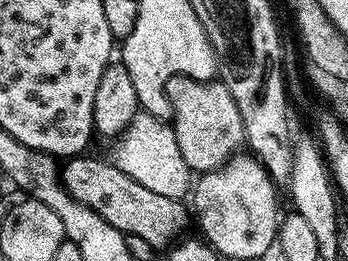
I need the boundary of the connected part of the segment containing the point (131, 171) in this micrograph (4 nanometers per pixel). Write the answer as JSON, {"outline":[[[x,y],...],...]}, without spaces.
{"outline":[[[141,110],[115,141],[114,147],[116,147],[116,156],[114,155],[116,168],[122,170],[122,174],[134,178],[134,182],[146,186],[146,190],[154,190],[154,194],[166,194],[166,198],[178,200],[185,195],[184,188],[193,187],[194,174],[186,166],[182,150],[178,150],[178,138],[171,123]]]}

